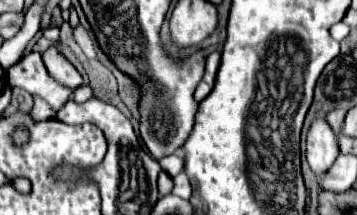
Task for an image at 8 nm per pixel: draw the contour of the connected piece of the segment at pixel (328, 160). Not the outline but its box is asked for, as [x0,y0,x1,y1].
[306,118,338,174]

